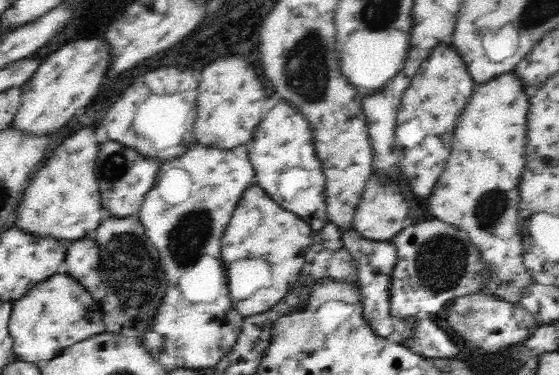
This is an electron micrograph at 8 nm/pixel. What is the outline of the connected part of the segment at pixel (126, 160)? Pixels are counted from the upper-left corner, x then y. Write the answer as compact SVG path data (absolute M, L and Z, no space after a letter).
M116 141L100 143L101 153L96 161L95 174L101 190L101 199L109 216L136 216L148 191L156 183L163 160L139 154L134 147L123 146Z

